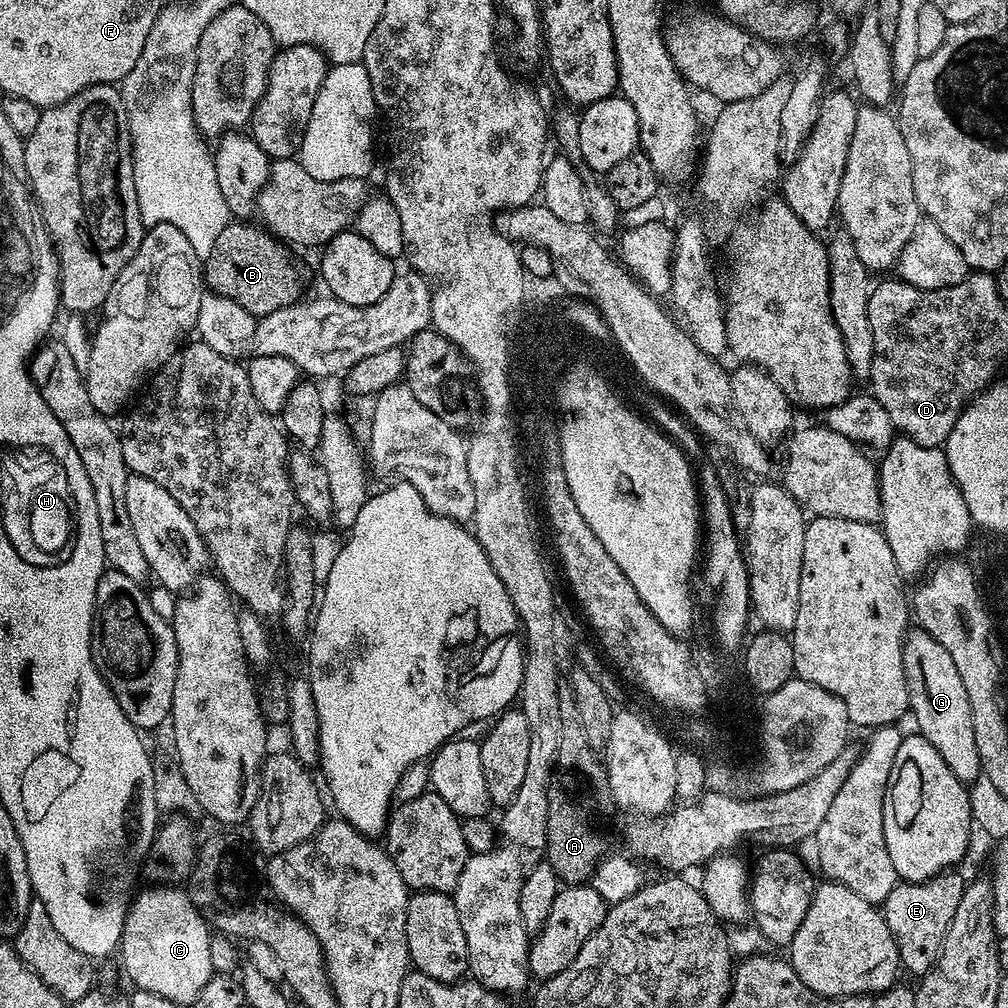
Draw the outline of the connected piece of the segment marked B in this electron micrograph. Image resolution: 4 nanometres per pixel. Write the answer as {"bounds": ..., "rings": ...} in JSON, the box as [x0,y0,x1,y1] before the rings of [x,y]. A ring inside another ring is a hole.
{"bounds":[202,222,301,318],"rings":[[[229,222],[218,234],[210,254],[202,261],[203,283],[218,295],[236,300],[242,310],[259,318],[301,299],[300,272],[288,257],[289,249],[277,237],[248,223],[252,222]]]}

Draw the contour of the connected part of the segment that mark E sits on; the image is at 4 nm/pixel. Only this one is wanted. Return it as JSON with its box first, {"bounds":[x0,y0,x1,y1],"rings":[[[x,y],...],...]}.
{"bounds":[883,870,966,977],"rings":[[[949,870],[928,880],[897,882],[883,902],[884,921],[890,926],[890,934],[894,934],[903,971],[913,972],[913,977],[925,976],[940,956],[950,922],[954,922],[954,910],[958,910],[958,902],[962,902],[964,893],[966,880],[958,873]]]}

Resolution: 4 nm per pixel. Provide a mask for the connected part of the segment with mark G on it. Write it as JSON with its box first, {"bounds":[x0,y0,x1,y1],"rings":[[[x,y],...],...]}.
{"bounds":[902,626,980,782],"rings":[[[916,626],[904,637],[902,666],[908,683],[908,707],[910,716],[916,719],[919,735],[927,738],[930,746],[942,754],[942,762],[954,770],[958,779],[971,782],[980,780],[978,746],[974,746],[974,721],[970,718],[970,698],[966,698],[966,686],[958,675],[958,666],[946,648],[934,642],[923,628]]]}

